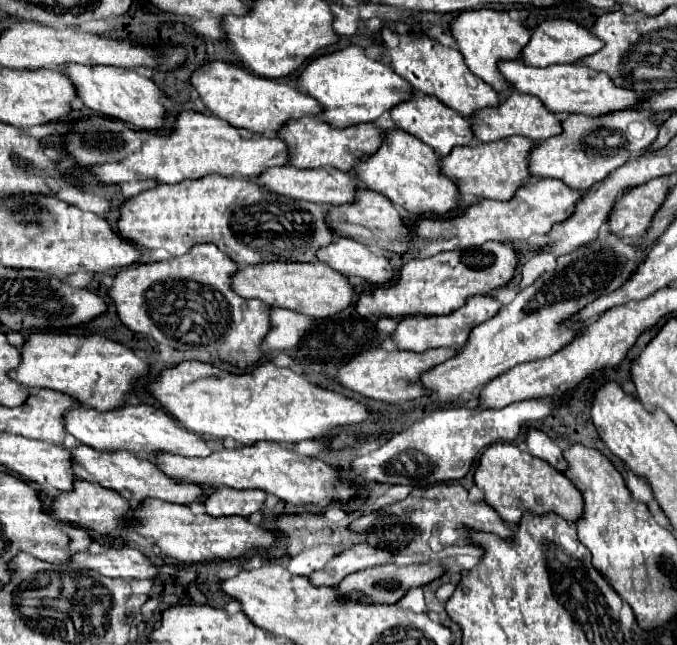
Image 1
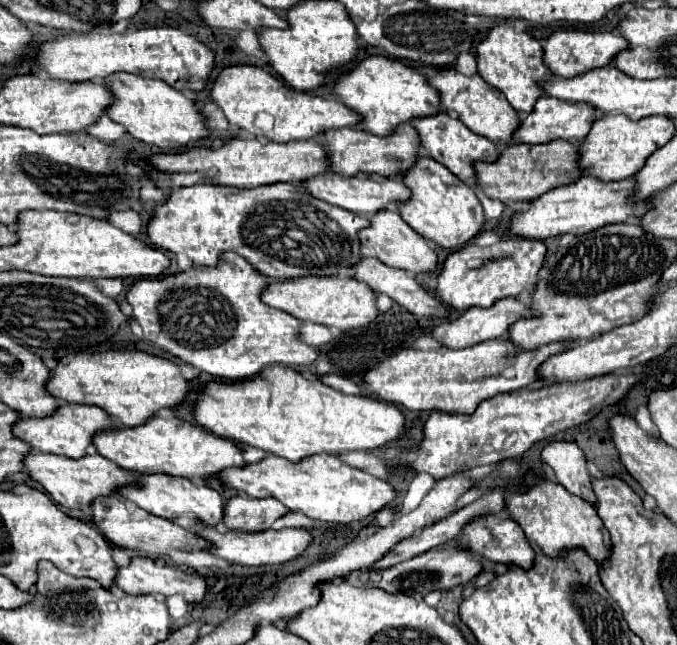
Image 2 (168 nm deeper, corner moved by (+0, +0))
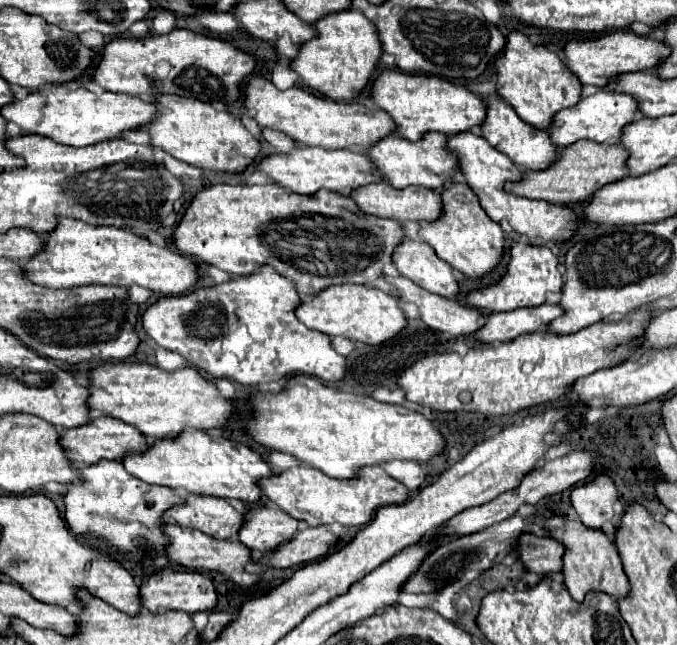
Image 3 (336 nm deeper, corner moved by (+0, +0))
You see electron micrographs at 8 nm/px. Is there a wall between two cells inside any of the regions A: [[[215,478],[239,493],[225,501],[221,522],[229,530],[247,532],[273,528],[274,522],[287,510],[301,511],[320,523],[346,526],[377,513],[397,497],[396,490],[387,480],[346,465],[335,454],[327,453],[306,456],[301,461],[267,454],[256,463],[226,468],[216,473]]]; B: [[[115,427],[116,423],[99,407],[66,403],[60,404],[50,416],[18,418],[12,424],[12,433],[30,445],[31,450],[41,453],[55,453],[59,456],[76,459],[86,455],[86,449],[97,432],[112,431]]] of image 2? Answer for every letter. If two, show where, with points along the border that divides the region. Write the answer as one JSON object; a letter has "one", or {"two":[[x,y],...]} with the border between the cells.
{"A":{"two":[[239,494],[242,493],[250,497],[274,496],[287,509]]},"B":"one"}

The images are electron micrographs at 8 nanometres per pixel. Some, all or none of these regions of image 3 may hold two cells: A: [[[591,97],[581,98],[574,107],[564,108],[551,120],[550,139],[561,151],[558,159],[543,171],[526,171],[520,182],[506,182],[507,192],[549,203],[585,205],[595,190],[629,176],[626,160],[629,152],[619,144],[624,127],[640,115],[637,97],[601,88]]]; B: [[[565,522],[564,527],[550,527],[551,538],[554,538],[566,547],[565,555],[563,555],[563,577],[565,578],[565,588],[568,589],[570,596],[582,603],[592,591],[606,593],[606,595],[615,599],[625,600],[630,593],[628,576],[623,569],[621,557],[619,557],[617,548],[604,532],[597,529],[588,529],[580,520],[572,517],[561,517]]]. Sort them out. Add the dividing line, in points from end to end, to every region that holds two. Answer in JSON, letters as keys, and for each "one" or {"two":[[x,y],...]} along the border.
{"A":{"two":[[618,144],[598,142],[584,138],[561,148]]},"B":"one"}

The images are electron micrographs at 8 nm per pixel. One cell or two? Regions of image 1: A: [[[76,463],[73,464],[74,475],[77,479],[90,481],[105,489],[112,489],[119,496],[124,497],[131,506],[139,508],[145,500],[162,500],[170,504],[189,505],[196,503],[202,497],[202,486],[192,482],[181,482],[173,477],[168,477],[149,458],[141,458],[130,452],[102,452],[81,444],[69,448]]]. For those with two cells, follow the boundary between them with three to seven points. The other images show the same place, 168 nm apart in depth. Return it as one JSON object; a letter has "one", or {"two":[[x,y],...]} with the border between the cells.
{"A":"one"}

